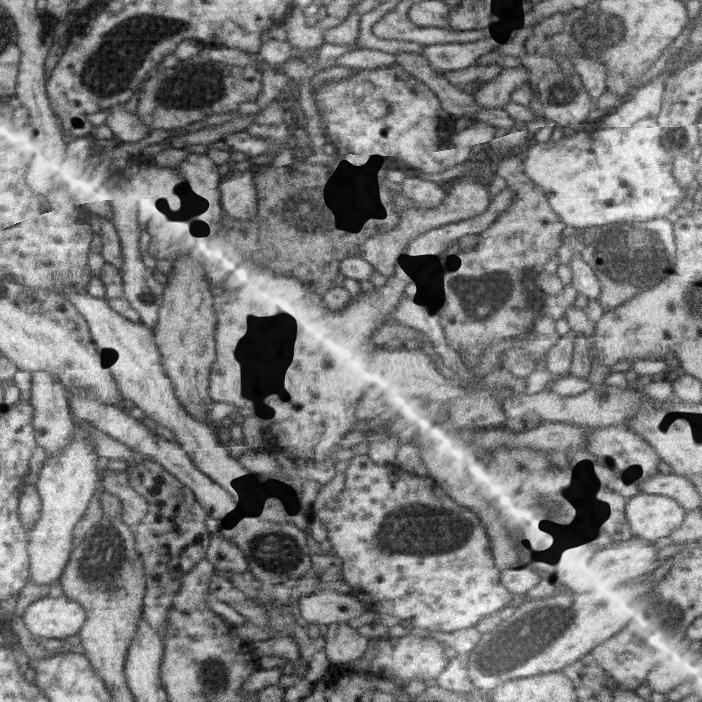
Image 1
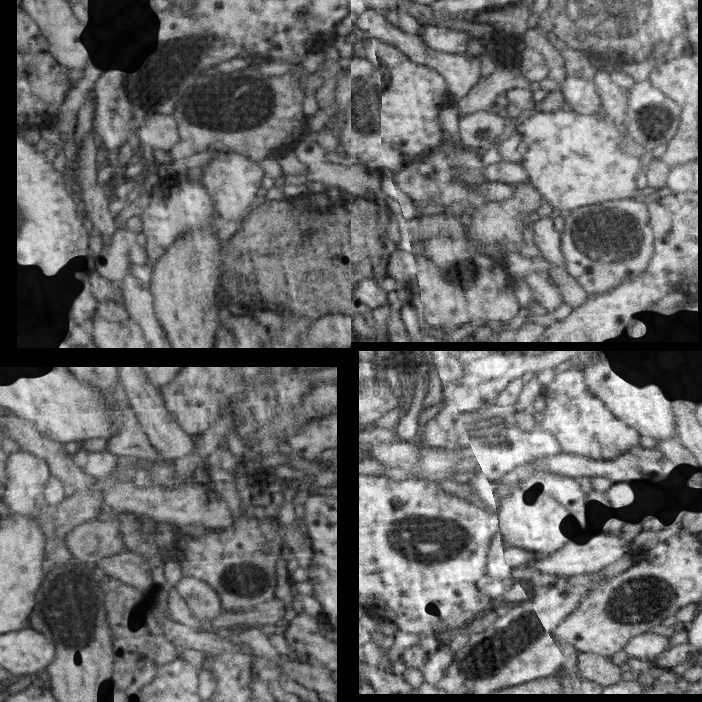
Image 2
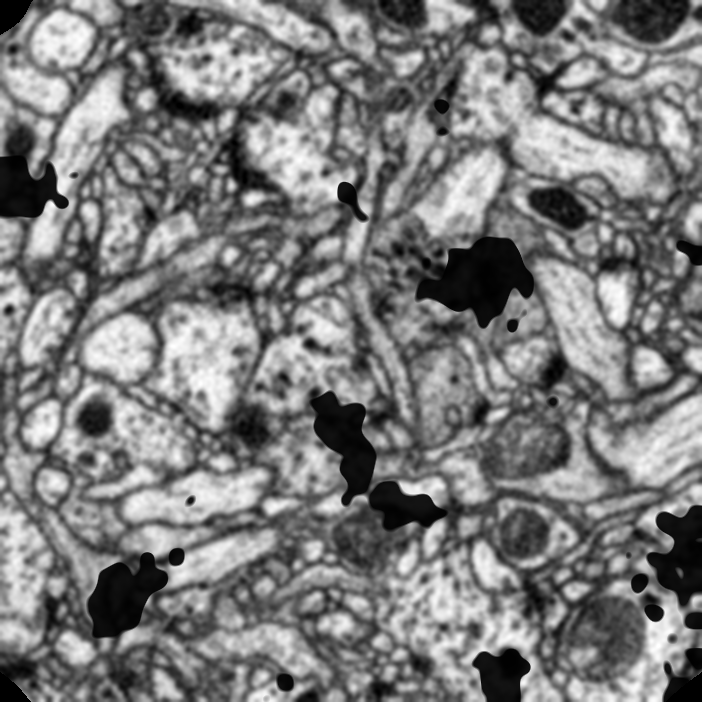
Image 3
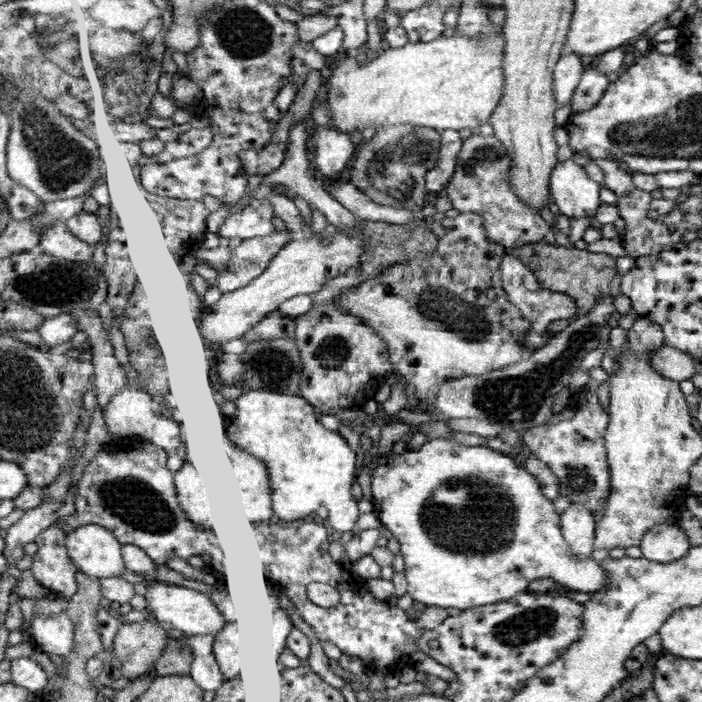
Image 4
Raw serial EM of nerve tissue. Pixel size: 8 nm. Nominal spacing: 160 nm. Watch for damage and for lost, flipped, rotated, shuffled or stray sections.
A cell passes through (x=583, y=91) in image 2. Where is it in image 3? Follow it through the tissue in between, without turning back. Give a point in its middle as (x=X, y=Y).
(x=288, y=649)

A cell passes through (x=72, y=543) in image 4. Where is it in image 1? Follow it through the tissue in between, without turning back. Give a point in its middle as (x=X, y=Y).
(x=652, y=517)

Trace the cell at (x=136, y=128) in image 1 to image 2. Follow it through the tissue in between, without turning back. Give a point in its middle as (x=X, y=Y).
(x=159, y=131)

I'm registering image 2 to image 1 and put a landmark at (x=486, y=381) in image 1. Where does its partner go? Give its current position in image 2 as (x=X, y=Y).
(x=477, y=364)

